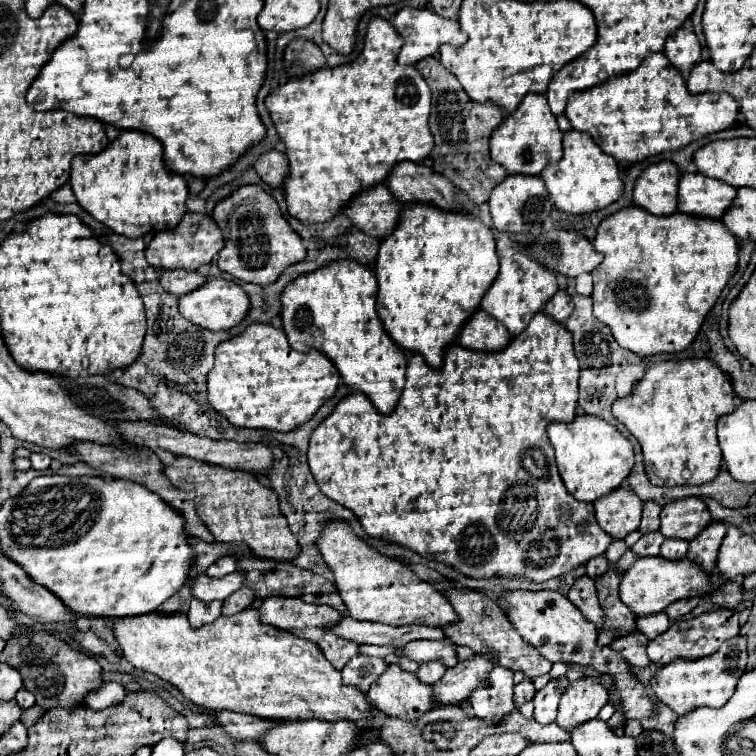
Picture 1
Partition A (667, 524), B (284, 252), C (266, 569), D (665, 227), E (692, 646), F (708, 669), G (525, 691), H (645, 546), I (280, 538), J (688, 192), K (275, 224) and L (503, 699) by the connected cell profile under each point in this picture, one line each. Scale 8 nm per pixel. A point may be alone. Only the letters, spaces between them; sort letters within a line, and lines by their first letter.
A
B K
C
D
E
F
G
H
I
J
L

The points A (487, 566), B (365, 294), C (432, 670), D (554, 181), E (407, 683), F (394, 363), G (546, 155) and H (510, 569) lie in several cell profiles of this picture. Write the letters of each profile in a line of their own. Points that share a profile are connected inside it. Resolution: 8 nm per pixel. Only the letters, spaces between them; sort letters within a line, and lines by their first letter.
A H
B F
C
D
E
G

